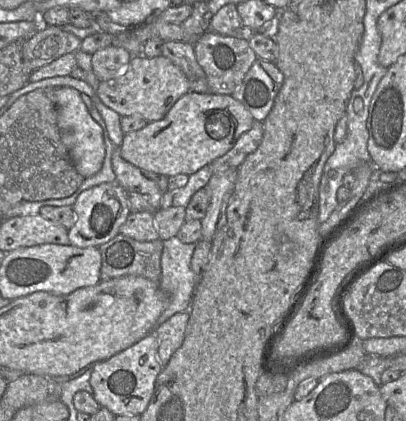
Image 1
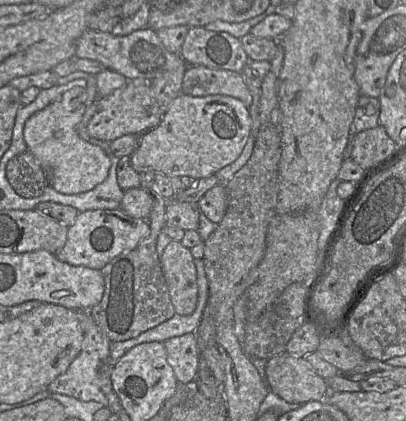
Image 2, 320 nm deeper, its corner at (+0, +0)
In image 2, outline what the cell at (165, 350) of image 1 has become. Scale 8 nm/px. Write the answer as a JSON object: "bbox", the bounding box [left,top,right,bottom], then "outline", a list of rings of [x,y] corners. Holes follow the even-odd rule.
{"bbox":[163,333,200,385],"outline":[[[194,333],[172,337],[163,342],[167,362],[172,367],[179,385],[189,385],[197,377],[200,352]]]}

